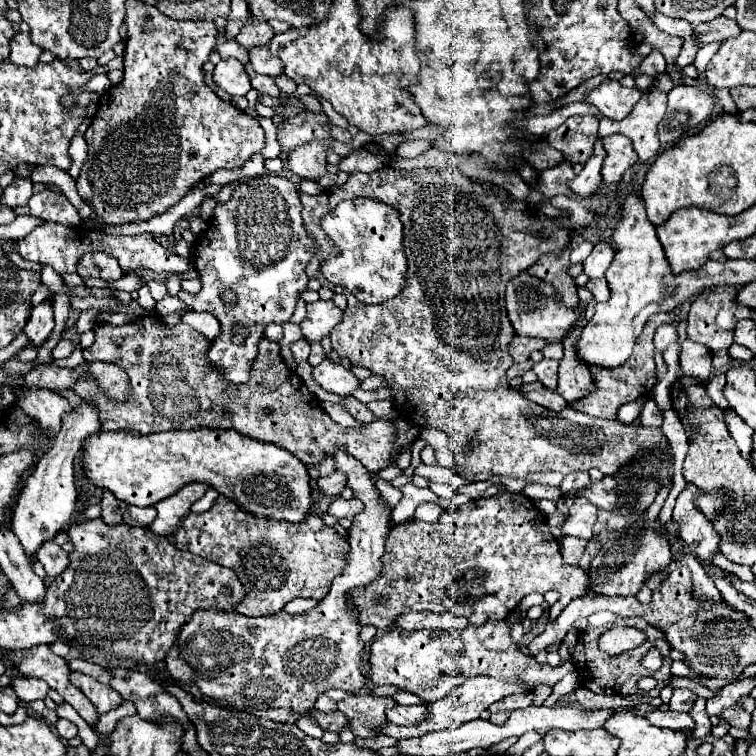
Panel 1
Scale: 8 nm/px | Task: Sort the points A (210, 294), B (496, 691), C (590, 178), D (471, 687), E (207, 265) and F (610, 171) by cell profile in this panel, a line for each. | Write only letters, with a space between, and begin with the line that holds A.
A E
B D
C
F

